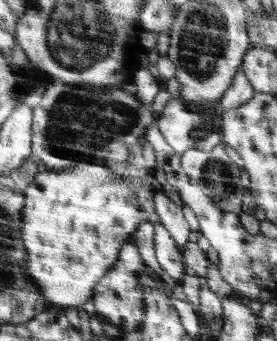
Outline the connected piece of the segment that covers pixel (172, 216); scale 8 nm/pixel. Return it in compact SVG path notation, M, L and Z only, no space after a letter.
M160 191L155 195L155 207L160 223L177 243L183 260L184 247L188 240L194 238L194 234L189 230L189 224L183 217L182 204L173 195Z

